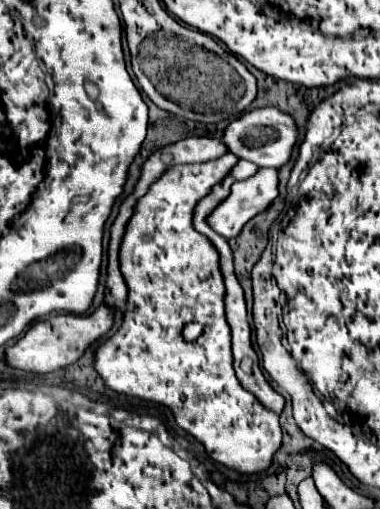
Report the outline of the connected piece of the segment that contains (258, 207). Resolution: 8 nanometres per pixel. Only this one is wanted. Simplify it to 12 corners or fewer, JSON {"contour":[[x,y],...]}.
{"contour":[[259,168],[235,182],[207,216],[223,238],[277,198],[277,170]]}

